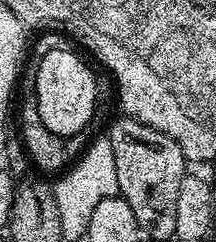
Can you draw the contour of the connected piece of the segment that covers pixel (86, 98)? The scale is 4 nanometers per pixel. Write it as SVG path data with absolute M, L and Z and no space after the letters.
M49 49L42 55L31 89L37 94L43 127L47 127L47 131L55 131L55 135L70 137L82 132L92 119L97 97L95 73L89 70L88 63L79 54L69 49Z

